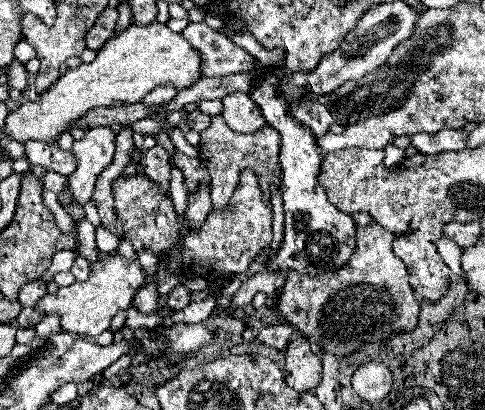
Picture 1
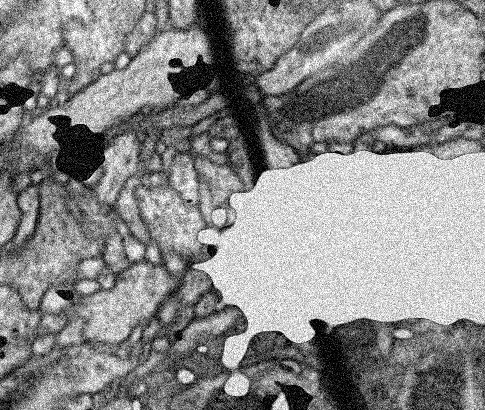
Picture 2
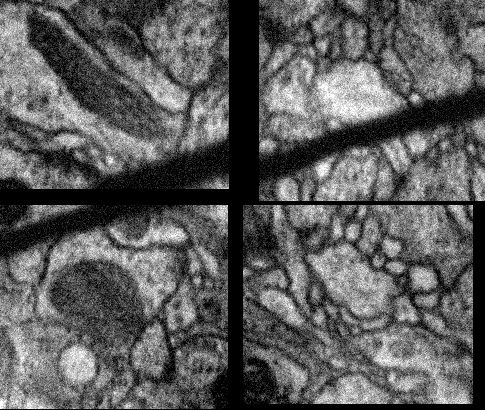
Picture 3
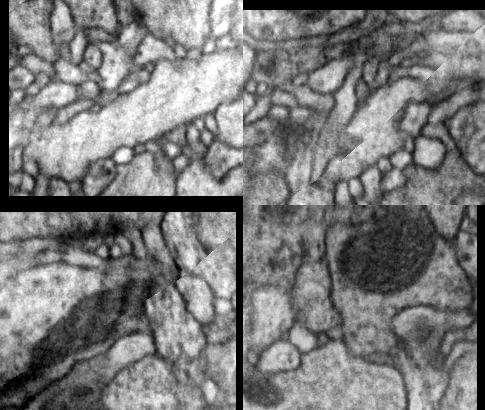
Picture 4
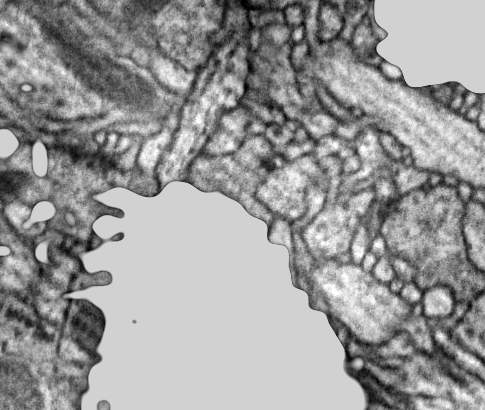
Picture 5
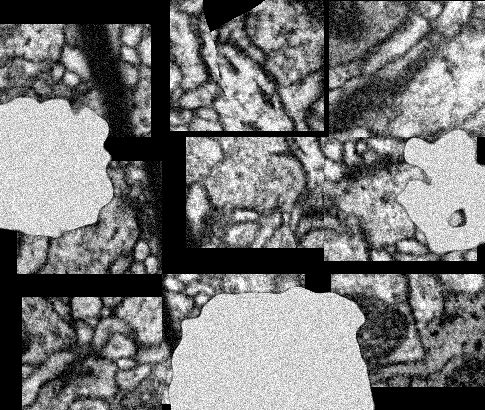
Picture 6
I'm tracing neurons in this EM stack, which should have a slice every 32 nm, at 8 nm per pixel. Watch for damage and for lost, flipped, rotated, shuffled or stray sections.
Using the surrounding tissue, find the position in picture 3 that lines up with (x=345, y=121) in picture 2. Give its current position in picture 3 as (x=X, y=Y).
(x=108, y=132)

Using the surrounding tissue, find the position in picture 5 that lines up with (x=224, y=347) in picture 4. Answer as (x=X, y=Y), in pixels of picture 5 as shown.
(x=263, y=84)

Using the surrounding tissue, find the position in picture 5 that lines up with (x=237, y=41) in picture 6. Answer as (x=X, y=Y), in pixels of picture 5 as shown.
(x=230, y=24)

